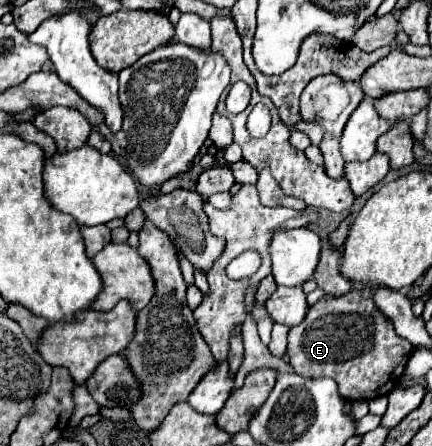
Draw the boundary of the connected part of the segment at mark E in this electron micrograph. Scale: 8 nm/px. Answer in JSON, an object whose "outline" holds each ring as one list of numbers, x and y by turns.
{"outline":[[355,288,345,296,339,296,339,298,323,296,317,304,313,304,307,312,307,318,299,326,293,326,289,330,287,352,291,358,289,364,293,366,297,374,307,376,307,378,329,376,337,380,339,394,345,400,353,402,353,400,373,400,373,398,389,394,397,386,399,378,403,376,405,364,409,356,413,354,413,344,397,336,397,332,393,330,393,324,385,318,385,314,377,310,373,300,365,296,365,292]]}

